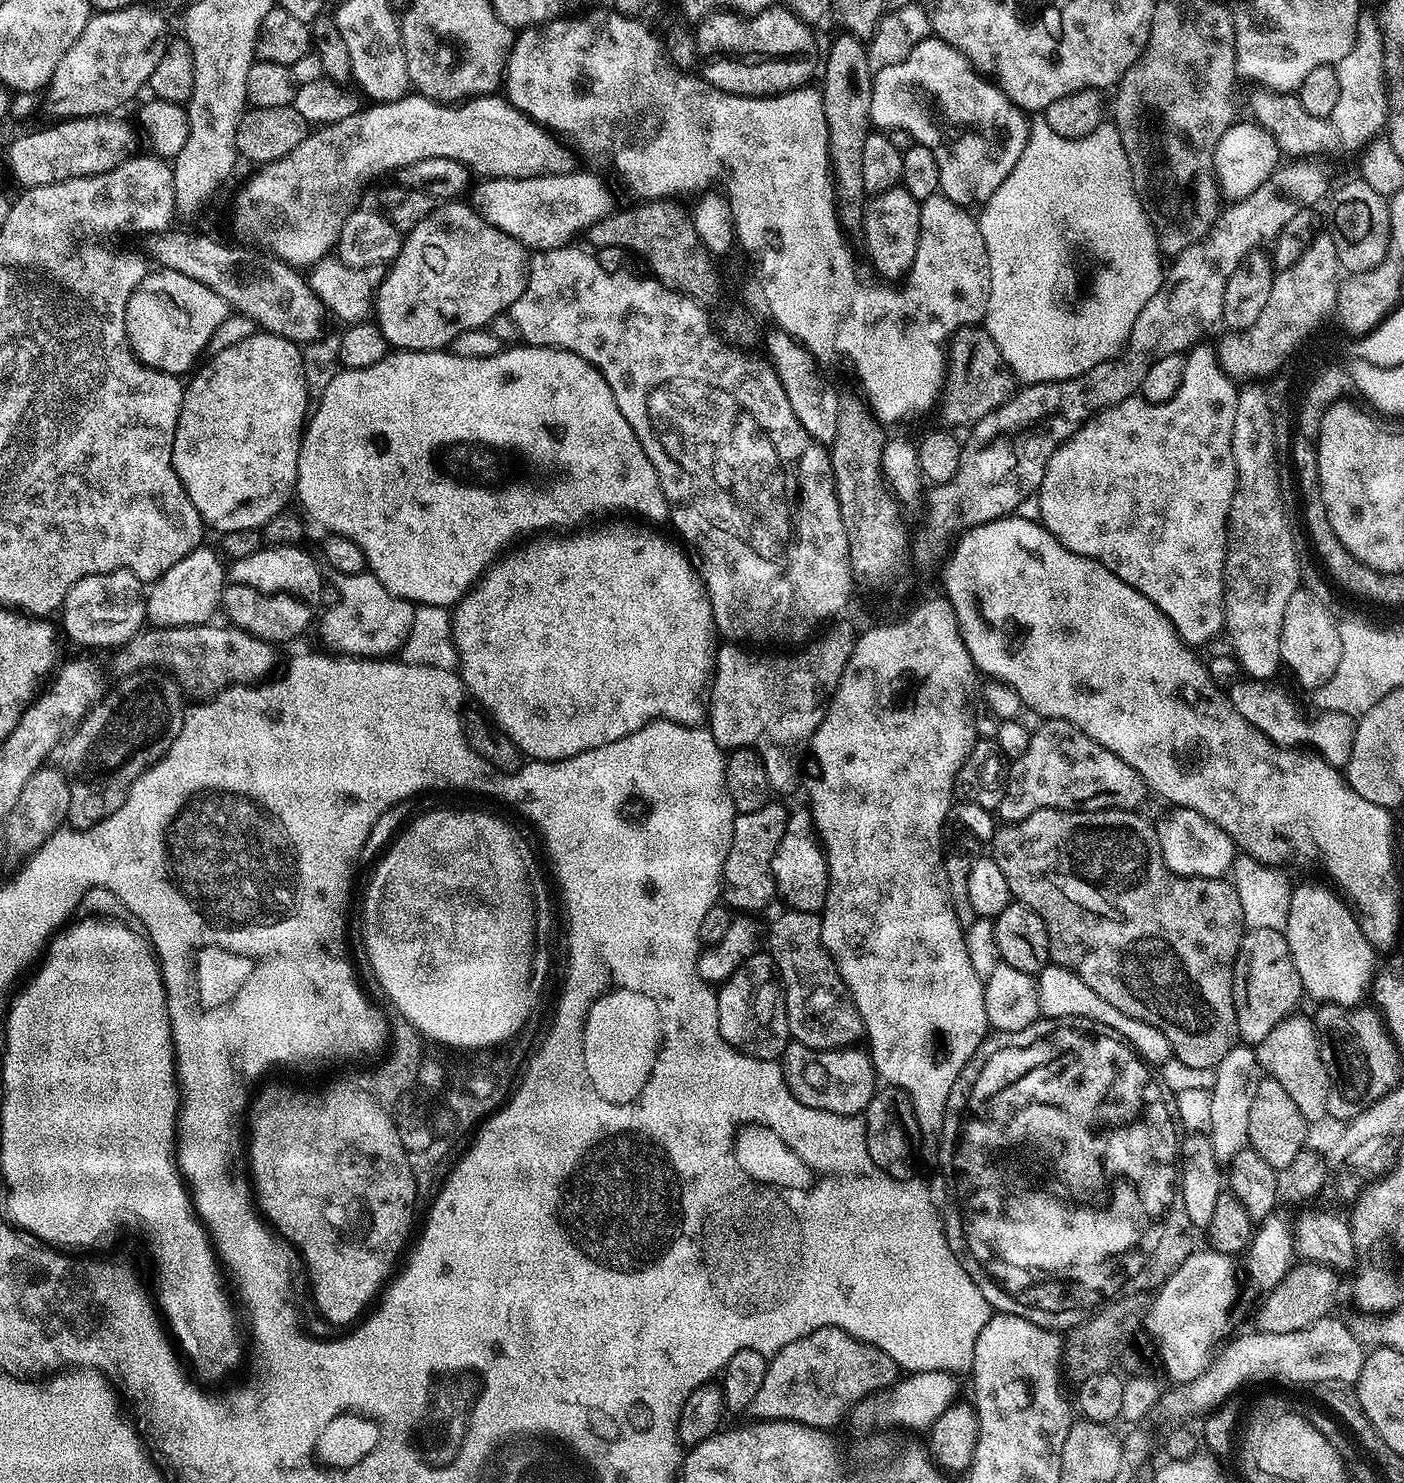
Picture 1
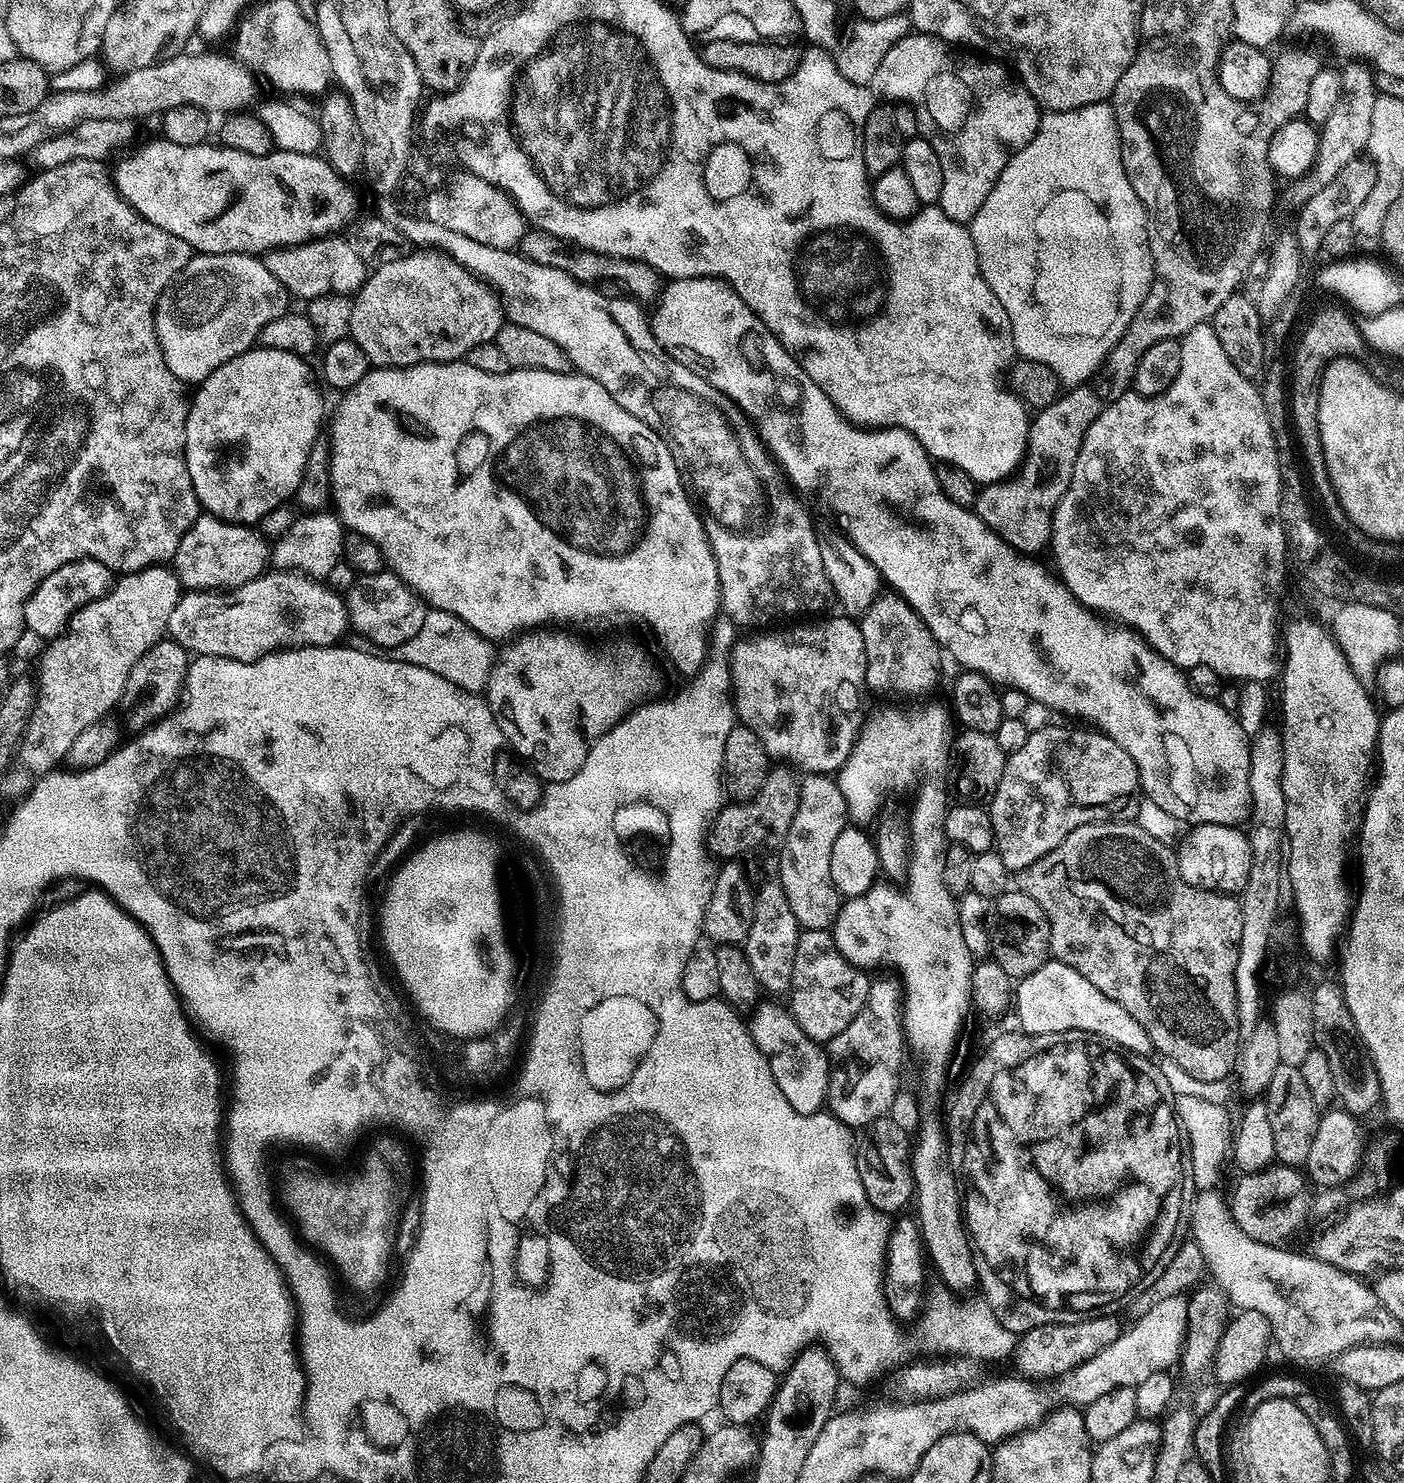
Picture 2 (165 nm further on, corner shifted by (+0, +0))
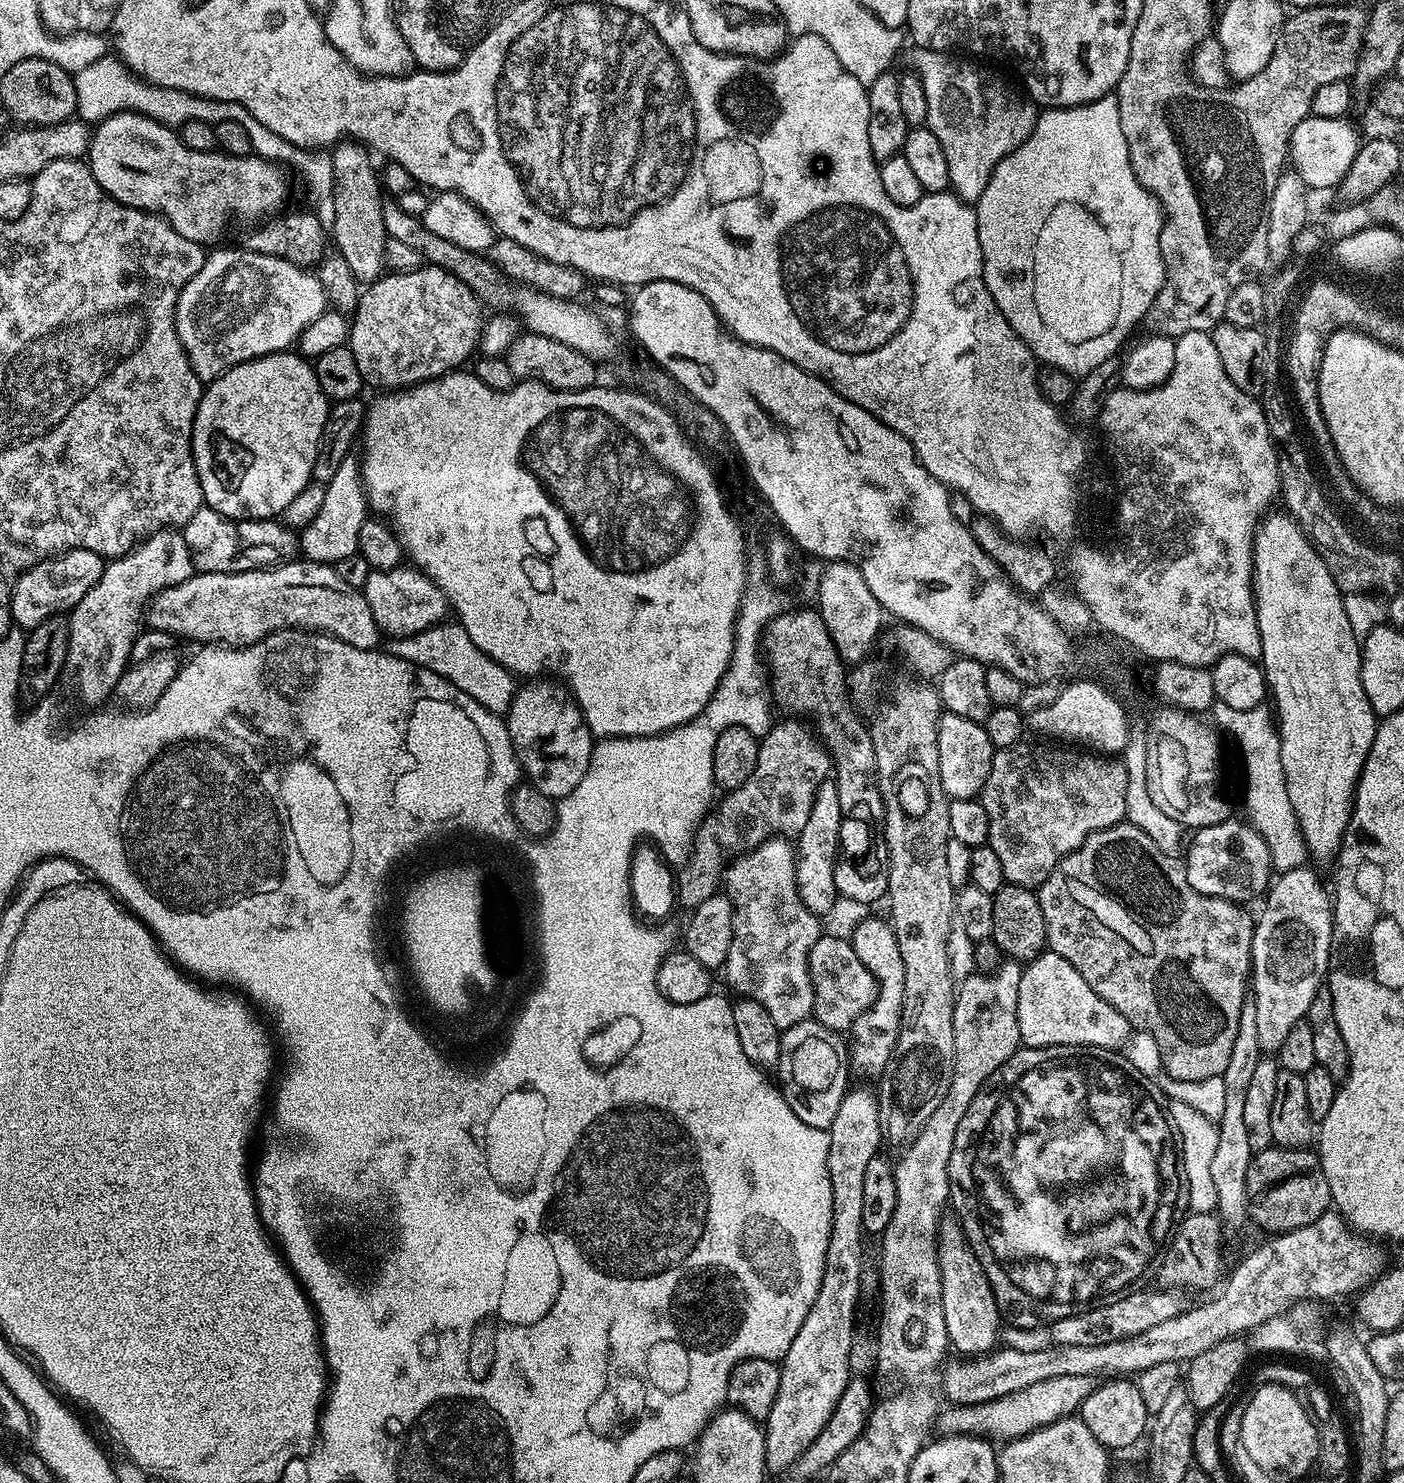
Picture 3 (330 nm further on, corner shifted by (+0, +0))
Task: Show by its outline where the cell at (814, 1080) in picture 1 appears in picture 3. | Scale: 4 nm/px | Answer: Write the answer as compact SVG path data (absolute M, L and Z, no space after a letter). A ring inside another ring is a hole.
M868 916L865 920L858 921L856 929L853 930L852 936L850 935L850 943L854 954L858 954L858 962L862 962L866 970L870 970L877 987L874 1002L850 1029L852 1060L862 1071L879 1074L886 1066L900 1029L906 966L902 966L902 950L898 950L898 938L887 919L879 920L876 916Z

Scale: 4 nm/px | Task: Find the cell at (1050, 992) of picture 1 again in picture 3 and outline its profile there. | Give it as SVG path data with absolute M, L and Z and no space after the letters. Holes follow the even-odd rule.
M1045 950L1023 965L1018 982L1018 1030L1021 1041L1029 1048L1082 1046L1120 1050L1128 1040L1130 1025L1125 1016L1086 986L1086 978L1066 958Z

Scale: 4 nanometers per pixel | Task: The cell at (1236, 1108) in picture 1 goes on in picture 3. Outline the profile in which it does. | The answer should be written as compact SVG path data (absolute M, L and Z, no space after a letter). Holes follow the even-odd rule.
M1311 867L1295 868L1289 872L1279 873L1271 881L1270 887L1266 893L1266 901L1268 905L1264 908L1264 913L1258 916L1255 921L1256 929L1252 935L1252 971L1250 973L1250 1001L1255 1007L1257 1014L1255 1015L1255 1025L1258 1026L1258 1046L1261 1053L1276 1054L1279 1053L1282 1042L1286 1042L1286 1034L1290 1034L1290 1030L1294 1030L1294 1026L1301 1023L1307 1017L1310 1010L1310 1002L1314 1002L1314 994L1325 983L1328 975L1328 959L1330 958L1330 946L1332 945L1332 902L1333 897L1324 889L1324 884L1311 872Z

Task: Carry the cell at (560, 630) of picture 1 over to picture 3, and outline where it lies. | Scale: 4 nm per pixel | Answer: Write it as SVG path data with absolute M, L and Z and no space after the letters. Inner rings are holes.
M544 682L529 683L532 684L529 688L521 687L517 691L506 713L506 736L514 749L519 767L532 779L531 786L547 796L563 798L572 793L578 782L582 782L590 762L594 737L585 724L579 707L573 706L567 699L560 700L559 694L550 685L540 683Z

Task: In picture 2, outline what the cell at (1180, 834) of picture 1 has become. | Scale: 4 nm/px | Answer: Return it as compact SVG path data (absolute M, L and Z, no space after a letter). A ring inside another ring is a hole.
M1197 824L1189 827L1175 849L1178 870L1190 886L1239 894L1250 873L1251 850L1247 831L1230 824Z

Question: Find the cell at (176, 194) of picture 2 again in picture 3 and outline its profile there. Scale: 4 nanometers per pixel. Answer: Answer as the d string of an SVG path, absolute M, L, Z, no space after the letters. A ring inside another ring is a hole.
M131 111L116 112L91 129L86 163L98 186L102 186L102 190L109 192L118 203L163 216L170 226L174 226L174 230L178 230L178 234L182 234L182 238L190 238L190 242L201 246L215 245L215 240L235 216L264 218L279 213L285 207L284 195L288 192L283 178L272 169L275 167L269 161L255 154L230 156L219 150L190 150L171 127Z

